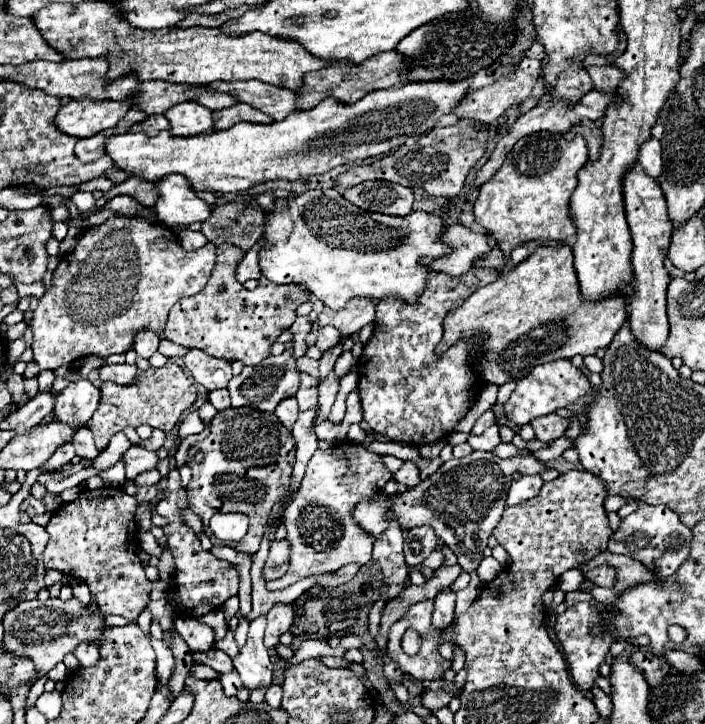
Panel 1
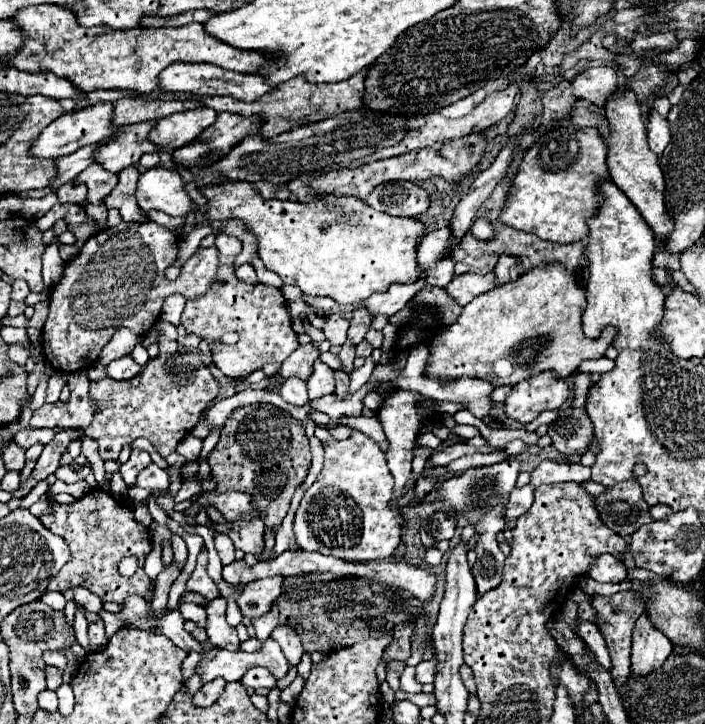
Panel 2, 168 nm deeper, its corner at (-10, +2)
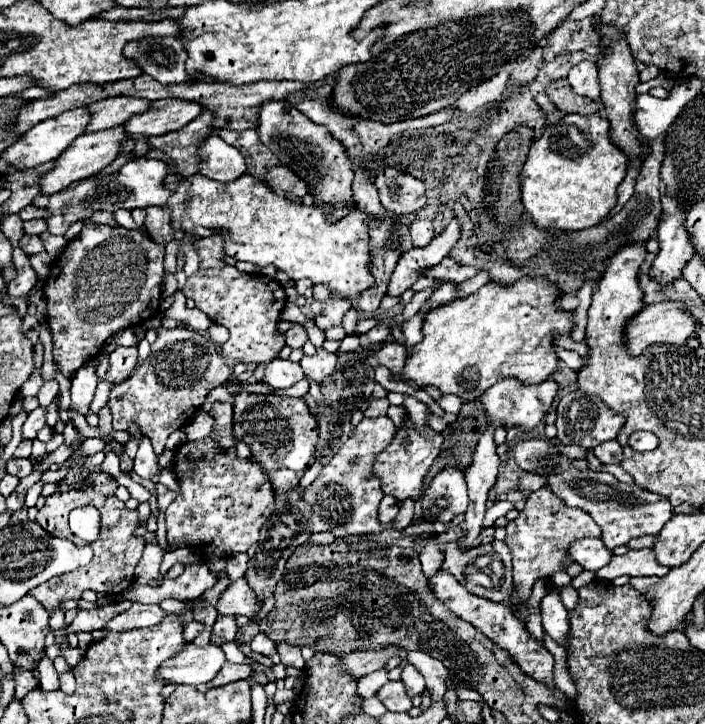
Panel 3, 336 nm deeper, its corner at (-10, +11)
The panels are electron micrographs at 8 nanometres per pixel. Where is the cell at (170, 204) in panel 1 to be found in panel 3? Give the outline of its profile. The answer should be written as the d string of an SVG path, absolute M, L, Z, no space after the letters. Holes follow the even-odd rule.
M136 158L128 160L116 174L96 174L92 178L86 178L78 182L76 186L70 186L58 194L50 196L48 202L48 216L44 218L48 232L56 236L64 236L70 224L88 220L94 212L106 210L116 212L118 208L134 210L134 208L150 208L150 206L164 206L170 198L170 190L162 186L162 180L166 176L168 168L162 160L154 158Z

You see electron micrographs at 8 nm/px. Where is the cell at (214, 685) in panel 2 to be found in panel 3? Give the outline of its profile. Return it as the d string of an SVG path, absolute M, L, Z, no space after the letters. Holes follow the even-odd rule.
M226 662L222 666L222 670L216 674L216 678L208 684L212 688L216 686L224 686L224 684L230 684L230 682L236 682L236 680L246 680L252 676L252 666L250 662L248 664L232 664L232 662Z

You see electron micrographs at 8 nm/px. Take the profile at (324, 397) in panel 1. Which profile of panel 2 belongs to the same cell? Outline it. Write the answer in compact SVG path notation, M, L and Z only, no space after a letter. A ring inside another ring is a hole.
M348 341L342 345L342 351L340 351L338 357L340 357L340 363L342 363L342 371L344 373L352 373L352 369L354 369L352 361L354 361L356 355L354 355L354 347Z

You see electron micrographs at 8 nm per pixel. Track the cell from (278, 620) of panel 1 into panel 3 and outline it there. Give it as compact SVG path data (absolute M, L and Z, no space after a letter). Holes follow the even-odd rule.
M278 644L278 654L280 654L280 662L284 666L292 666L292 668L304 668L304 658L300 654L298 646L290 646L290 644Z

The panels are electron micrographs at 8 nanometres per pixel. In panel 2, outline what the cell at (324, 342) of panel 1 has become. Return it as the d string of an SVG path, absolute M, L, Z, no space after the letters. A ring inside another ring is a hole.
M328 315L326 325L324 325L324 335L332 345L342 345L346 341L346 331L348 331L348 319L338 317L338 315Z

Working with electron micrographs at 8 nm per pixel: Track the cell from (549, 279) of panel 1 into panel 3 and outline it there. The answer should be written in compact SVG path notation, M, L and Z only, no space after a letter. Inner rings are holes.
M524 278L510 286L498 286L494 282L482 286L468 298L452 300L446 306L428 312L422 326L422 342L406 352L406 362L400 374L392 374L394 380L410 380L418 388L434 386L442 396L454 394L462 402L472 402L480 398L490 386L504 378L516 378L524 386L540 384L550 378L558 366L558 356L554 354L552 338L558 334L570 334L574 328L572 312L556 310L558 288L544 278Z

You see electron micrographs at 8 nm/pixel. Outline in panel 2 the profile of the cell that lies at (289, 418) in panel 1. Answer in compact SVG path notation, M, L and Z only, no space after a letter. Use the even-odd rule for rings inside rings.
M288 379L282 383L280 387L280 395L284 401L288 401L290 405L302 407L308 403L308 389L306 389L306 381L302 379Z

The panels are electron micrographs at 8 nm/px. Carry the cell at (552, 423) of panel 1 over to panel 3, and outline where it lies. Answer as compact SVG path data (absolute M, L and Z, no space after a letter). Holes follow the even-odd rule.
M580 390L568 392L560 402L558 402L558 420L556 420L556 428L558 428L558 440L566 446L576 444L576 446L584 446L584 448L594 448L602 442L608 440L616 440L618 432L624 424L624 418L620 414L610 412L610 408L606 408L606 404L594 396L594 394L586 394Z

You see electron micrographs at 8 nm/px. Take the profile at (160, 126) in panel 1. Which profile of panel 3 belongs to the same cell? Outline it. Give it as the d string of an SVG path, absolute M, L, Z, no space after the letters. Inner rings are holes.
M114 126L114 128L108 128L108 130L100 130L100 132L92 132L92 134L82 134L82 136L78 136L78 138L60 154L60 158L58 158L56 164L54 164L54 168L52 168L50 172L46 172L46 174L38 180L40 194L52 196L52 194L68 188L72 182L80 182L80 180L84 180L84 178L88 178L88 176L94 176L94 174L98 174L100 170L104 170L110 162L116 160L124 136L126 136L124 126Z

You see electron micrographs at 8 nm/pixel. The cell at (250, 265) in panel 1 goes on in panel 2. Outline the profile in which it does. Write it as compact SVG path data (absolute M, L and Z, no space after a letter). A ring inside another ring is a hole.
M242 265L236 269L236 275L240 281L244 283L258 283L258 277L256 277L256 269L252 265Z

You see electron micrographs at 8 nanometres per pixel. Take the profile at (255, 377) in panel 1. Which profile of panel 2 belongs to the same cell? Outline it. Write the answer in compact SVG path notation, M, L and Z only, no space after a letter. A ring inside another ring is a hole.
M304 343L300 345L280 367L280 371L274 375L274 381L264 389L264 391L278 391L284 379L290 377L300 377L302 381L306 381L312 373L312 363L318 359L320 351L312 345L312 343Z

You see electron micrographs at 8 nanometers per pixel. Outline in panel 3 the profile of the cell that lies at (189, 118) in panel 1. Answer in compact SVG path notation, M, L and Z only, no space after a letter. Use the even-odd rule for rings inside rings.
M154 100L148 110L134 114L124 122L126 132L144 136L162 136L184 128L188 122L202 114L202 106L184 100Z

